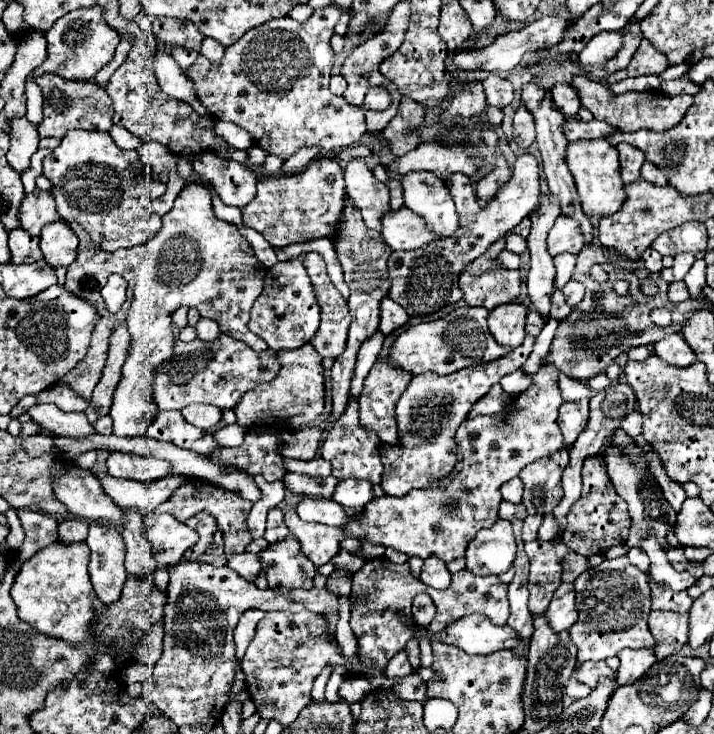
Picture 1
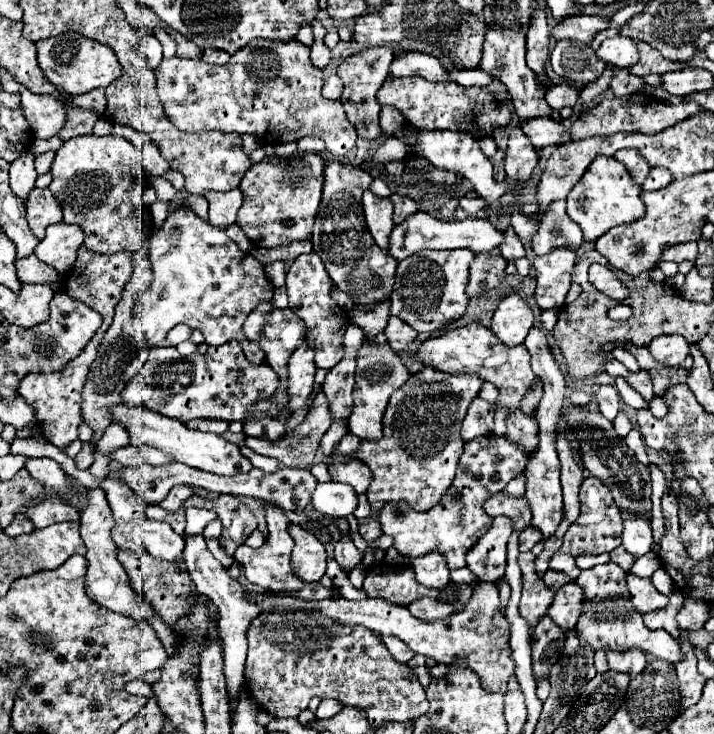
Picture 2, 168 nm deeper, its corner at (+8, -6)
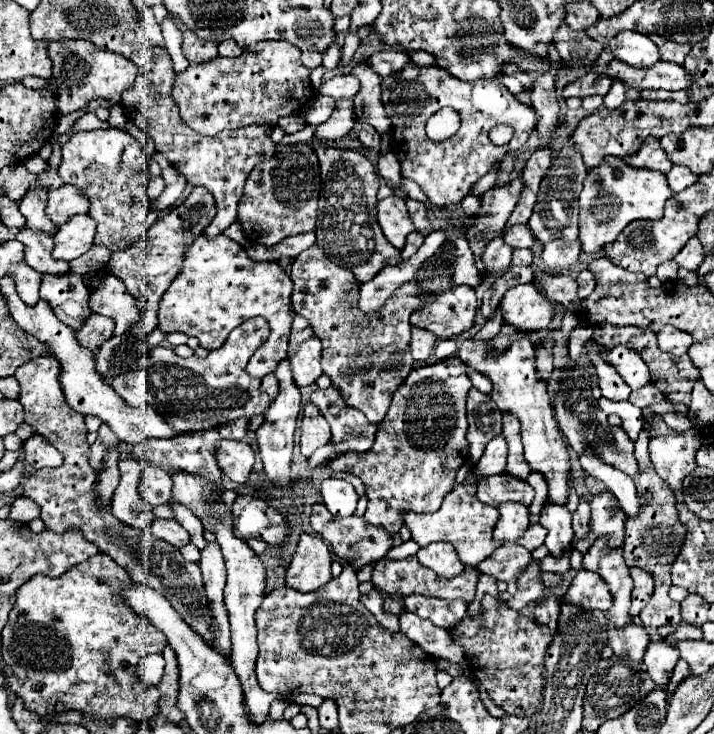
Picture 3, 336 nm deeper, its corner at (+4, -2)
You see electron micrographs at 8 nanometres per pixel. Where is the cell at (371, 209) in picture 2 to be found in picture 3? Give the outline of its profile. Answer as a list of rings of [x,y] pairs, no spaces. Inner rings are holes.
[[[392,195],[378,201],[378,223],[386,239],[400,251],[406,245],[406,235],[414,233],[414,225],[410,223],[406,203],[400,195]]]

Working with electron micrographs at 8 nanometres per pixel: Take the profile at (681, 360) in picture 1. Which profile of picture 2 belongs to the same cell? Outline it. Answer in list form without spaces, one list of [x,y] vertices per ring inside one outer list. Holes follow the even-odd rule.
[[[680,335],[656,337],[648,345],[648,349],[654,355],[654,359],[658,359],[658,363],[666,363],[666,365],[684,363],[684,359],[688,357],[688,343]]]

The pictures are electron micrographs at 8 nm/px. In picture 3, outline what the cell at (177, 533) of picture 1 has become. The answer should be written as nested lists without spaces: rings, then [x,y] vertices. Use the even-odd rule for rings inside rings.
[[[154,519],[152,533],[154,533],[154,537],[164,539],[164,541],[172,543],[174,547],[184,547],[184,545],[190,543],[190,539],[186,535],[186,529],[174,519],[170,519],[170,521],[168,519]]]

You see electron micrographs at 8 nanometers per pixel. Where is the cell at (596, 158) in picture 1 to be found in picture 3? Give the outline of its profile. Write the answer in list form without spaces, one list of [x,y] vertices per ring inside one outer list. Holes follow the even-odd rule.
[[[608,157],[604,165],[596,167],[584,179],[584,189],[580,193],[580,231],[584,253],[598,253],[604,245],[612,243],[622,229],[636,219],[662,219],[666,199],[674,193],[666,183],[666,175],[650,169],[628,167],[618,157]]]

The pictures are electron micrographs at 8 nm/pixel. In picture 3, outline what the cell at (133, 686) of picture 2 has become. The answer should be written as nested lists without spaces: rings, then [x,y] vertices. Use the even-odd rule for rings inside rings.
[[[150,653],[142,659],[138,667],[138,675],[146,685],[158,685],[164,671],[164,659],[160,653]]]

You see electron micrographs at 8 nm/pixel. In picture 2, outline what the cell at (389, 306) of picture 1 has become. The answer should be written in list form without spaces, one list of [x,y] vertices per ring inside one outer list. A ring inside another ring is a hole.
[[[398,317],[388,319],[384,335],[394,351],[408,351],[410,343],[418,337],[418,333],[408,323],[402,323],[402,319],[398,319]]]

